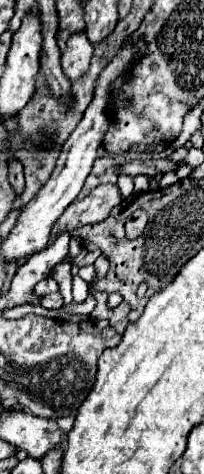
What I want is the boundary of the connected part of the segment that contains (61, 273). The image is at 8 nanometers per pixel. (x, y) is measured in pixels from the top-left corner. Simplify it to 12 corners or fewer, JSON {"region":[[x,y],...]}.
{"region":[[71,261],[58,263],[52,277],[64,306],[73,300]]}

